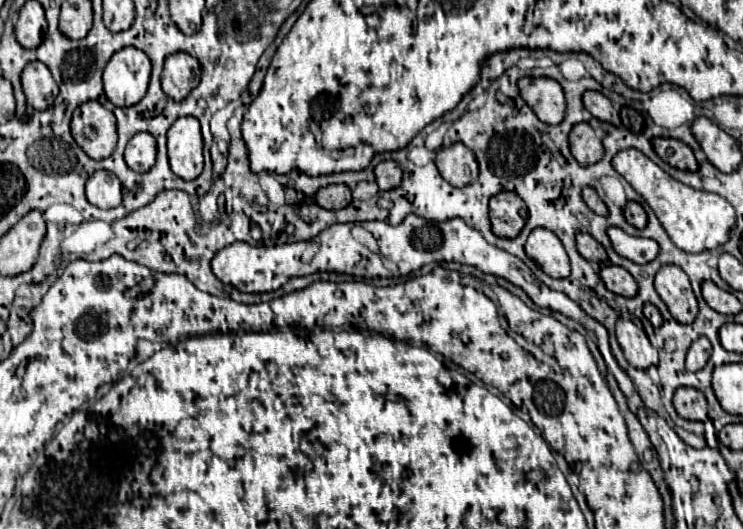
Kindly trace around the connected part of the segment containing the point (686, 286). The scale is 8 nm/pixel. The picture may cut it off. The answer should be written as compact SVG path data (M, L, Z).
M664 265L656 273L654 287L668 305L672 317L680 323L692 323L698 315L698 301L688 275L676 265Z

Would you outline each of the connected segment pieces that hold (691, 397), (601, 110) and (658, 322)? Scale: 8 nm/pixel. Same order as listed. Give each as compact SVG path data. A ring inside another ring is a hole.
M680 387L674 393L676 413L690 421L708 421L708 401L702 391L692 387Z
M586 91L586 93L584 93L584 105L586 105L586 109L588 109L596 119L620 127L620 115L618 115L618 111L612 107L610 99L604 97L602 93L598 93L598 91Z
M651 303L644 304L643 307L644 316L651 322L654 328L658 328L662 325L663 319L660 311L656 306Z

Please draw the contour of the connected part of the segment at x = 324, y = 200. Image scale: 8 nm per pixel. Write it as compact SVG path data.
M328 185L316 193L316 203L324 209L344 209L352 201L352 193L346 185Z

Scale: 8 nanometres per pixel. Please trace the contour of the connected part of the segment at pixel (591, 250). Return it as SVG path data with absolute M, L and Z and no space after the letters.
M588 233L576 235L576 245L578 245L578 253L584 259L596 261L596 263L608 263L608 255L606 255L604 247L594 237L590 237Z

